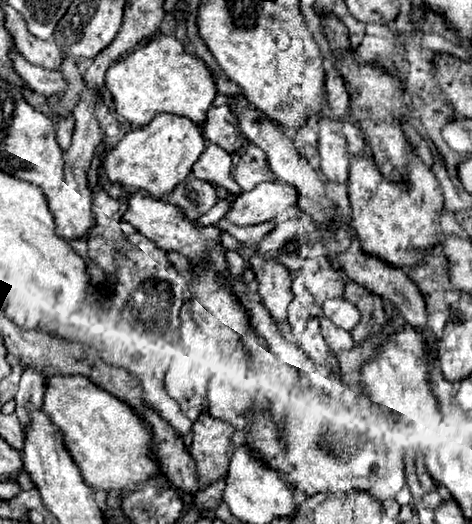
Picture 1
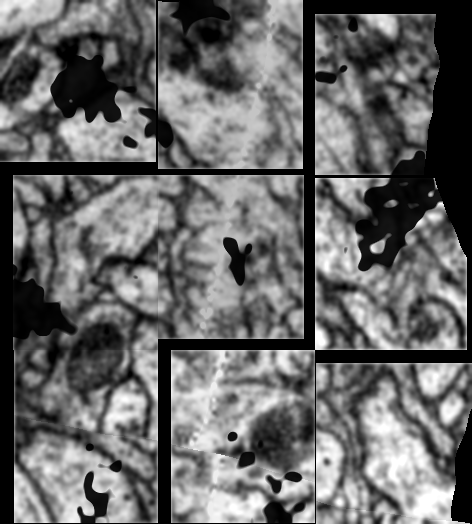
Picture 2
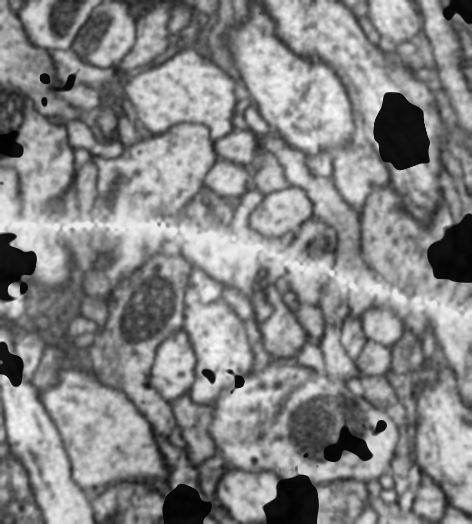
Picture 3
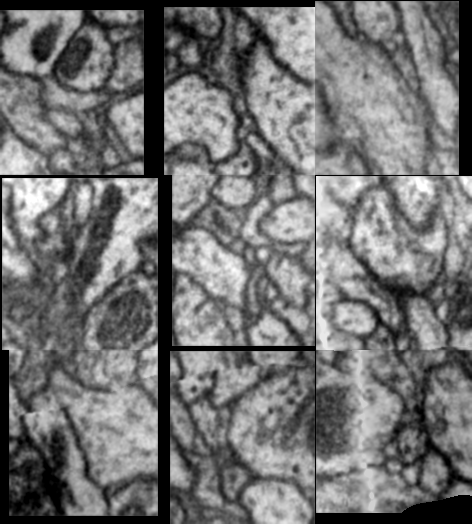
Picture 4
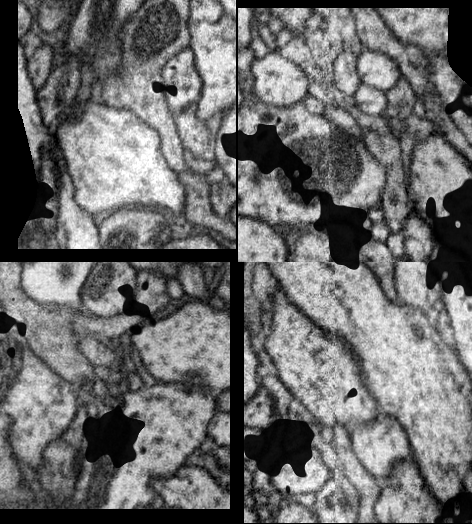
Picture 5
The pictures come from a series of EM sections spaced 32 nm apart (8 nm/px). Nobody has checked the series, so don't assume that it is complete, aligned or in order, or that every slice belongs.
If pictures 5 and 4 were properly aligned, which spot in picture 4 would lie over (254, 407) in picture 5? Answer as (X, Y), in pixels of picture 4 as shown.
(237, 166)

